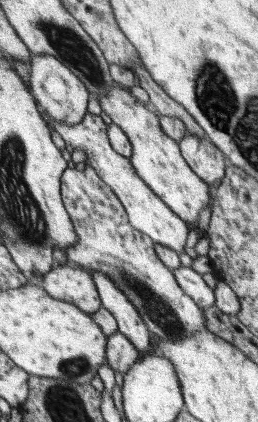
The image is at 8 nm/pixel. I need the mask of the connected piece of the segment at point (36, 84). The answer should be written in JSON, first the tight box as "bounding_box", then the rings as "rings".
{"bounding_box":[30,53,91,125],"rings":[[[33,53],[30,59],[30,69],[32,71],[31,90],[37,98],[39,107],[50,115],[50,118],[68,125],[76,125],[84,121],[88,115],[88,101],[90,101],[91,93],[85,82],[65,62],[45,53]]]}

